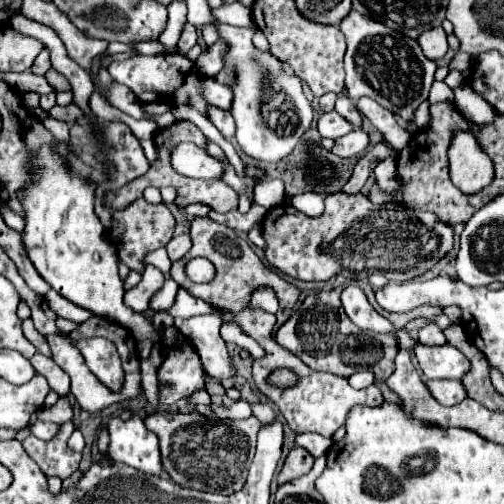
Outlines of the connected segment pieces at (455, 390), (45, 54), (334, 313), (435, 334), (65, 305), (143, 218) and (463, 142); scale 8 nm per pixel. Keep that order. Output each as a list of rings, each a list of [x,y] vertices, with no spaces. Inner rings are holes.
[[[426,379],[428,391],[434,395],[434,399],[442,405],[456,405],[462,399],[466,399],[466,389],[460,381],[450,381],[450,379]]]
[[[46,47],[46,49],[36,57],[36,61],[34,61],[34,65],[32,65],[32,73],[44,75],[48,69],[50,69],[50,49]]]
[[[338,287],[308,295],[292,317],[276,331],[278,345],[298,355],[314,371],[350,377],[356,371],[368,369],[376,375],[376,381],[386,381],[394,371],[394,357],[398,353],[396,339],[392,335],[374,335],[354,327],[340,303],[340,291],[342,289]]]
[[[428,323],[426,327],[420,329],[418,341],[424,343],[424,345],[444,345],[446,343],[446,335],[442,333],[442,329],[436,323]]]
[[[54,289],[48,291],[46,299],[48,299],[50,309],[52,309],[58,317],[64,317],[64,319],[70,319],[70,321],[76,321],[76,323],[84,323],[86,319],[90,319],[90,317],[94,315],[92,311],[88,311],[88,309],[84,309],[84,307],[78,307],[78,305],[74,305],[72,301],[64,299],[64,297],[62,297],[60,293],[56,293]]]
[[[102,199],[96,203],[96,215],[102,219],[102,223],[108,231],[108,237],[112,241],[120,243],[120,251],[118,251],[120,261],[134,271],[144,271],[142,257],[158,247],[166,247],[172,237],[172,231],[174,231],[174,217],[164,203],[150,205],[144,199],[136,199],[134,203],[130,203],[124,209],[106,209],[104,199]]]
[[[466,131],[454,133],[450,151],[450,179],[462,193],[478,193],[494,179],[494,163]]]

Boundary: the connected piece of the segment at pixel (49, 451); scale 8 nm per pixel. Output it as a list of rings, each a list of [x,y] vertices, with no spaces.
[[[64,423],[64,425],[60,425],[58,437],[48,443],[40,441],[32,435],[28,439],[24,439],[22,445],[24,445],[26,453],[38,463],[38,467],[44,471],[44,475],[58,475],[60,479],[66,479],[78,469],[82,455],[72,451],[66,445],[72,431],[74,431],[74,425]]]

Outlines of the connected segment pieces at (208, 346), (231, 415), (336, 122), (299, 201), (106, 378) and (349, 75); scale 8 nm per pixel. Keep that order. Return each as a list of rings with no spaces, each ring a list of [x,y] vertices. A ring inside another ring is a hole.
[[[218,313],[190,317],[190,319],[176,317],[174,325],[180,333],[184,333],[194,343],[208,375],[212,375],[218,381],[224,381],[236,373],[230,363],[226,343],[220,335],[222,319]]]
[[[236,401],[232,407],[216,407],[214,413],[220,419],[246,419],[252,415],[250,405],[246,401]]]
[[[330,111],[330,113],[322,113],[320,119],[318,119],[318,131],[322,137],[330,137],[330,139],[338,139],[346,133],[352,131],[352,125],[340,117],[336,111]]]
[[[300,193],[290,199],[290,203],[308,217],[318,217],[324,211],[324,197],[320,193]]]
[[[81,338],[74,345],[82,353],[90,371],[100,379],[110,391],[120,391],[124,383],[124,369],[114,343],[102,338]]]
[[[350,11],[350,15],[340,23],[340,31],[348,43],[344,55],[348,97],[352,101],[358,101],[364,95],[372,97],[404,121],[412,121],[414,109],[428,99],[428,91],[434,83],[436,63],[424,57],[416,39],[356,11]]]

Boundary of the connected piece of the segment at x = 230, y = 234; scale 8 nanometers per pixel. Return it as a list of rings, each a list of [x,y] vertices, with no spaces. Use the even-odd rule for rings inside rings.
[[[200,217],[200,219],[194,219],[194,223],[190,227],[190,239],[192,239],[192,249],[182,259],[178,259],[178,261],[172,263],[170,277],[180,287],[184,287],[186,291],[190,291],[194,297],[210,303],[214,309],[220,309],[220,311],[240,311],[242,307],[248,305],[252,291],[256,287],[260,287],[260,285],[266,285],[266,287],[272,287],[276,291],[282,309],[294,307],[300,291],[292,283],[286,283],[282,277],[278,277],[272,269],[268,269],[258,259],[258,255],[252,251],[252,247],[242,237],[238,237],[230,227],[218,225],[212,219],[208,219],[208,217]],[[192,257],[206,257],[206,259],[210,259],[214,263],[214,267],[216,267],[214,281],[210,281],[210,283],[192,283],[186,277],[184,265]]]

